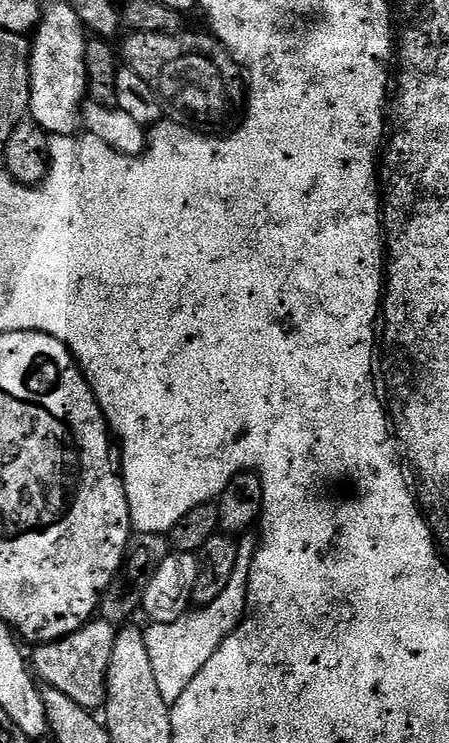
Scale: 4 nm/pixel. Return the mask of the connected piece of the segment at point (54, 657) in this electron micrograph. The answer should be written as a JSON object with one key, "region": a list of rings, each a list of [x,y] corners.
{"region":[[[99,618],[79,628],[61,640],[41,644],[31,649],[30,668],[33,673],[49,688],[60,690],[78,706],[96,710],[103,705],[108,692],[108,671],[110,670],[110,653],[114,650],[114,638],[117,629]]]}

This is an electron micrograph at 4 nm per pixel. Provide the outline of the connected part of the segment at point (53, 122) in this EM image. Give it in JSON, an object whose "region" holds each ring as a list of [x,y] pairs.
{"region":[[[67,2],[49,3],[30,40],[31,119],[52,136],[70,136],[81,127],[80,110],[88,91],[86,74],[86,29]]]}

